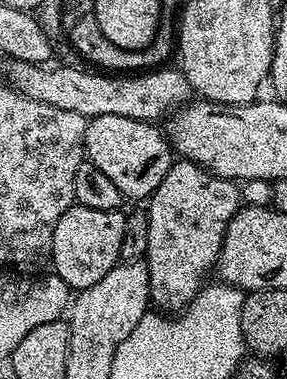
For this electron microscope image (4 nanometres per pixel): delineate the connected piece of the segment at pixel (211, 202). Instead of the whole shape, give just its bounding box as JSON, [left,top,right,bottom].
[145,160,241,311]

